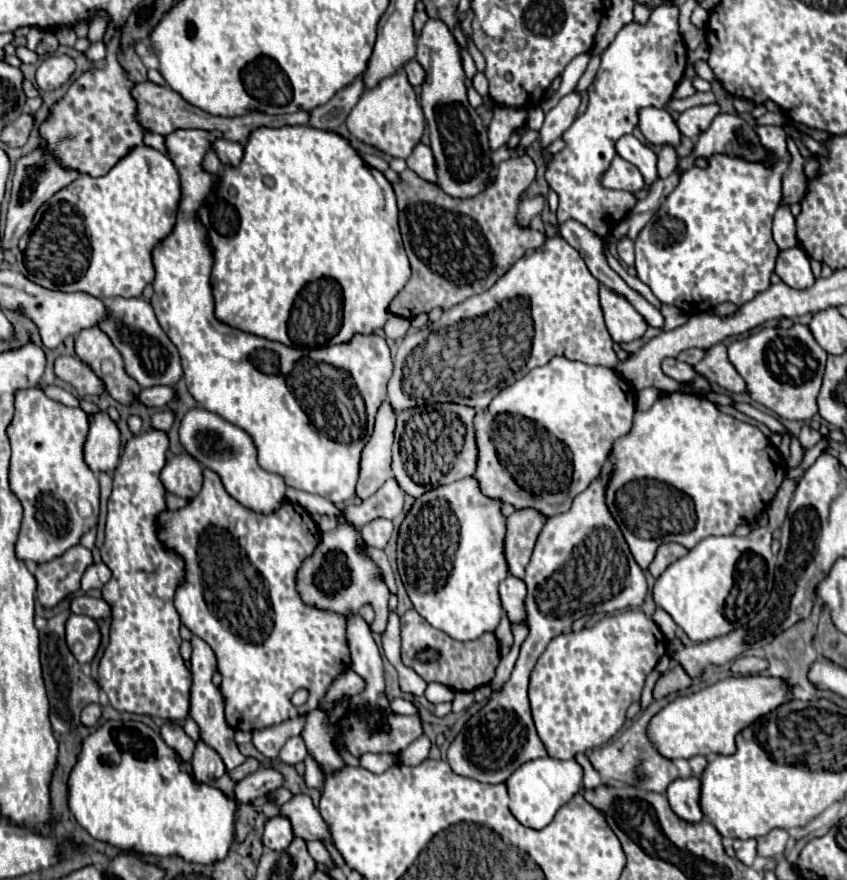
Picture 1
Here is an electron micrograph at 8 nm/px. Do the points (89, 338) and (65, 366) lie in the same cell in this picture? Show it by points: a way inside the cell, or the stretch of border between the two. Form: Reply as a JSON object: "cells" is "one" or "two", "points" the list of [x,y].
{"cells":"two","points":[[75,356],[78,356],[88,367],[92,368],[92,371],[102,380],[105,391]]}

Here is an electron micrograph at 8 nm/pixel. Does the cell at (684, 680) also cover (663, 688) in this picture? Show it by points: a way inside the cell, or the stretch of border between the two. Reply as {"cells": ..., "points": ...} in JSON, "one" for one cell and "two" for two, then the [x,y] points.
{"cells":"one","points":[[673,683]]}

